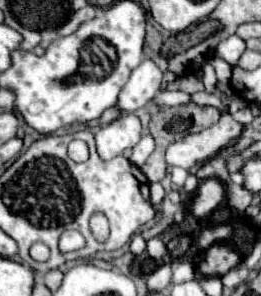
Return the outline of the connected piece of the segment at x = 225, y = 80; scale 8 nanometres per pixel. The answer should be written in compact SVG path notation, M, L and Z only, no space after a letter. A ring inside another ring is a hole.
M212 56L210 58L210 64L214 66L214 70L216 70L216 76L218 76L218 82L222 82L222 84L230 84L230 74L232 74L232 66L226 62L226 60L222 60L222 58L218 58L218 56Z

